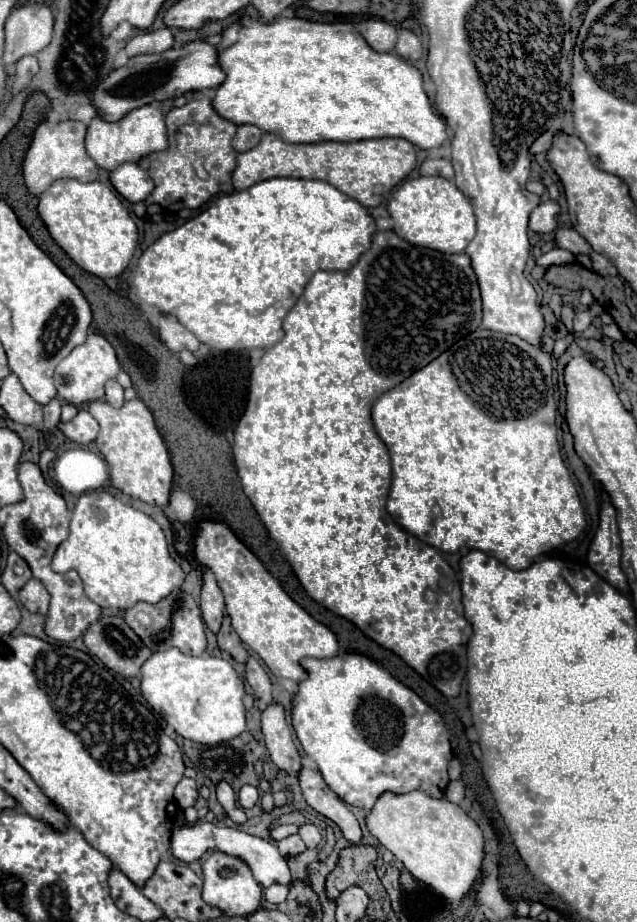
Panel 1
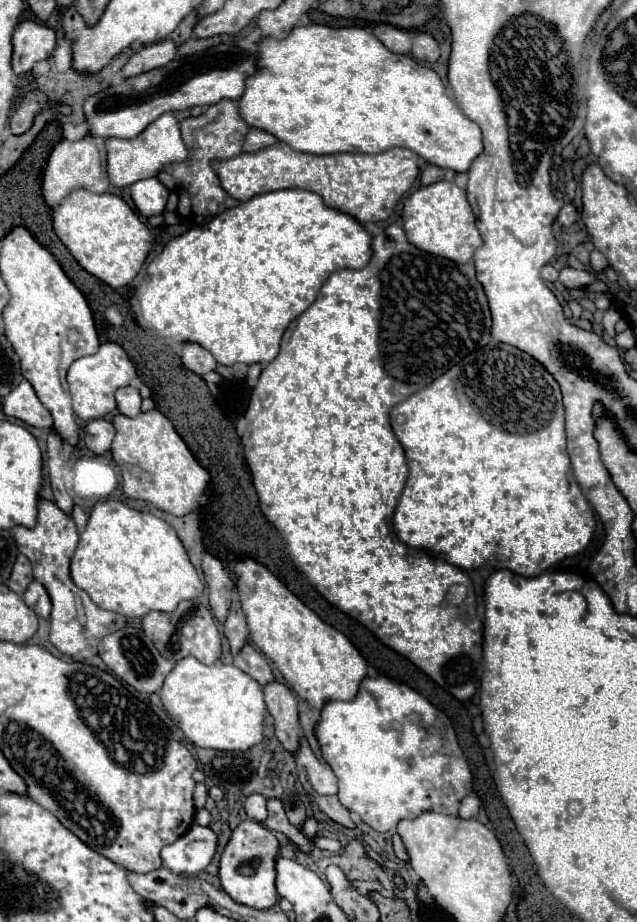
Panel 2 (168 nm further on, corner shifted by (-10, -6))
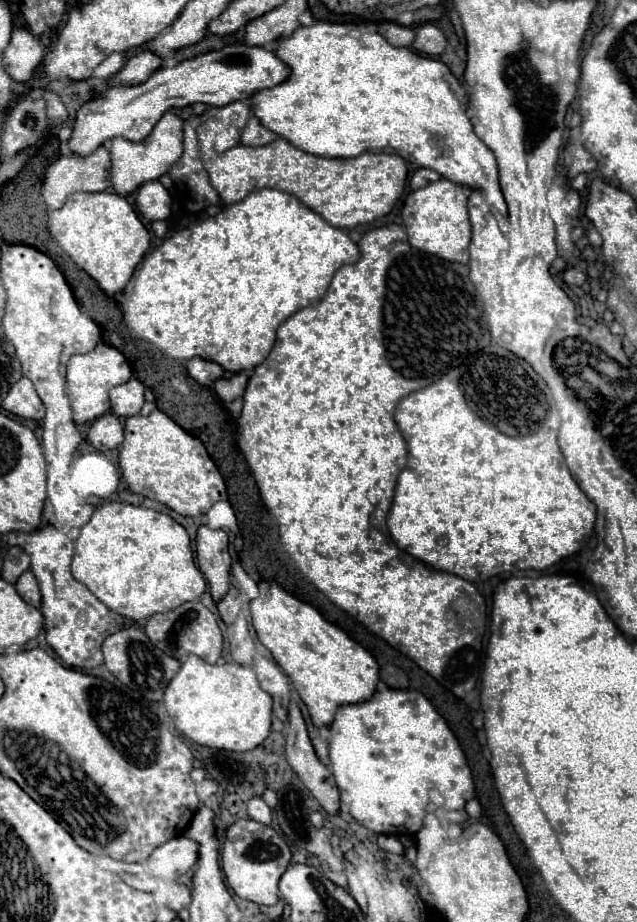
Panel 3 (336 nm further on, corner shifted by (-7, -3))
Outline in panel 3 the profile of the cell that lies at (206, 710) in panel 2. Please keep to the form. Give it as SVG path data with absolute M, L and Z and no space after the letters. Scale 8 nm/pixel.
M188 655L180 671L168 681L164 691L164 705L174 725L194 743L228 749L248 751L260 745L270 733L272 699L262 691L256 671L236 663L206 663L198 655Z

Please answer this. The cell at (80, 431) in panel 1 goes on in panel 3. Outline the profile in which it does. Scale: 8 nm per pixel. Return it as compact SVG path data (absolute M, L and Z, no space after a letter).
M104 413L92 421L88 429L88 441L98 449L114 449L122 443L122 423L114 413Z

